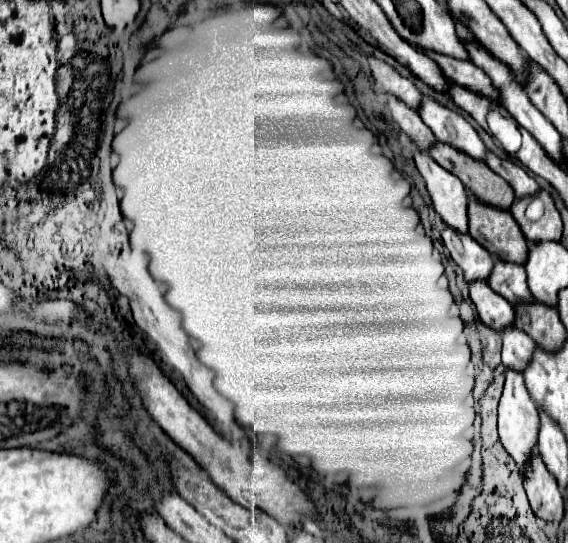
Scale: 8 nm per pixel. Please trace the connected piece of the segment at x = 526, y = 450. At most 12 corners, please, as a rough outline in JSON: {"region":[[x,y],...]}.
{"region":[[506,371],[498,433],[522,479],[540,417],[524,375]]}

